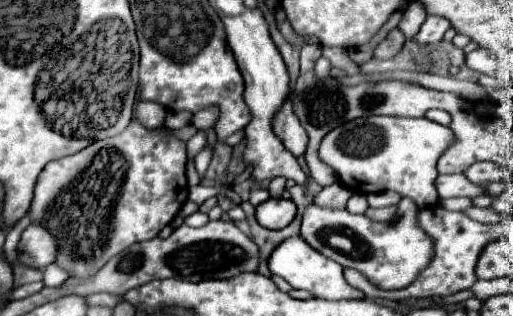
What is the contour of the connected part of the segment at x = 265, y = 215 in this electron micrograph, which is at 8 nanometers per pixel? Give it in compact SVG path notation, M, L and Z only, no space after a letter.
M269 198L255 206L255 218L263 228L281 230L295 218L295 204L285 198Z

